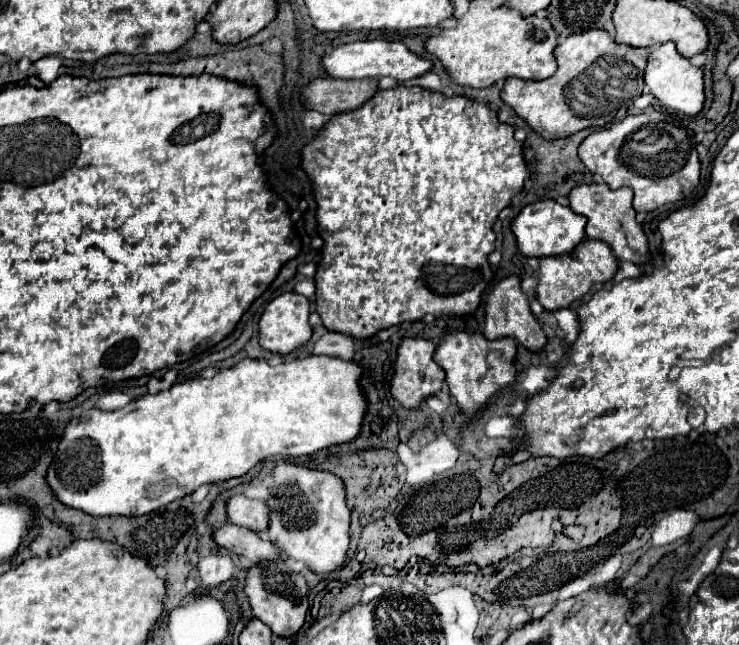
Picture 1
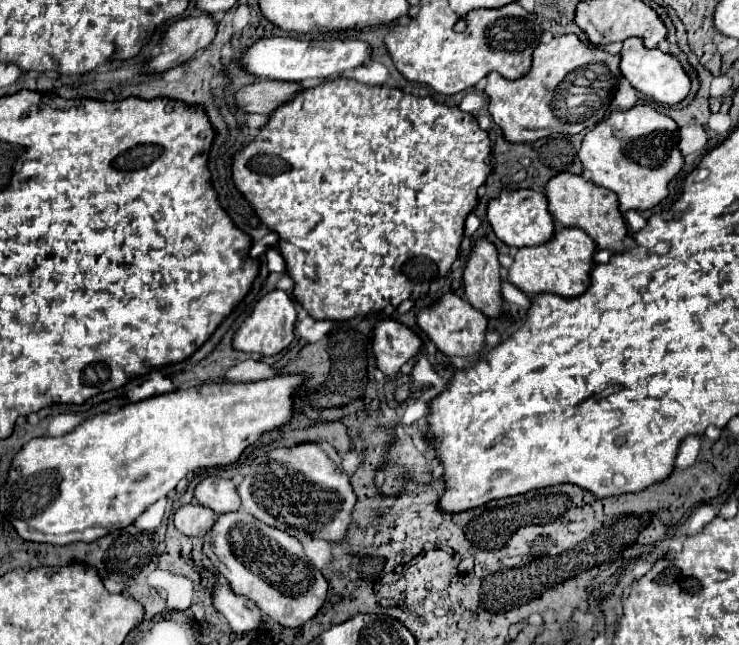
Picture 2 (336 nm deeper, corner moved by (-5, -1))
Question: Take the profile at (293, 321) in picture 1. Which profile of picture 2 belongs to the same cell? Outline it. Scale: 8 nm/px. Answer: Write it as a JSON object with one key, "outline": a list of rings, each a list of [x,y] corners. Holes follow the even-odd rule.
{"outline":[[[274,289],[266,293],[252,309],[252,313],[244,319],[240,329],[232,337],[232,347],[244,353],[260,353],[260,355],[276,355],[286,349],[294,339],[294,323],[296,323],[296,309],[288,293]]]}

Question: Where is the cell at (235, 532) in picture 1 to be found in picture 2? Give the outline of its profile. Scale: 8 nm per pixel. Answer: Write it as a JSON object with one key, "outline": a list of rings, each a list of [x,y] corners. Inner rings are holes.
{"outline":[[[198,503],[182,505],[174,513],[174,527],[188,537],[204,537],[212,529],[214,521],[216,515],[212,513],[212,509],[206,509]]]}

